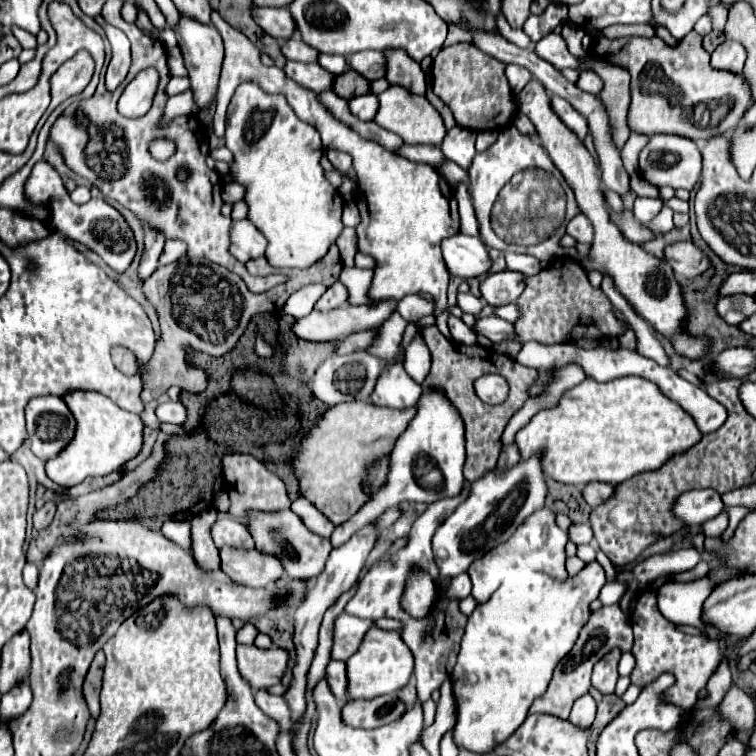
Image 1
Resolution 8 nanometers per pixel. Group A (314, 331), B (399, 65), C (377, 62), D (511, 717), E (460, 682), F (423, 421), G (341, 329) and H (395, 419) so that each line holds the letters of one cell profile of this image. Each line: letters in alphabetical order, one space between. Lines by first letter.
A G
B
C
D E
F
H

